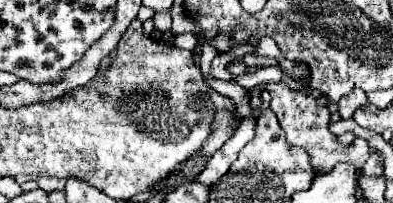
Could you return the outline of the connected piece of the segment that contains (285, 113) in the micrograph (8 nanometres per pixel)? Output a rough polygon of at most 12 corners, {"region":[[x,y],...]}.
{"region":[[267,83],[287,141],[303,147],[313,173],[367,161],[367,141],[343,145],[331,113],[313,95]]}

